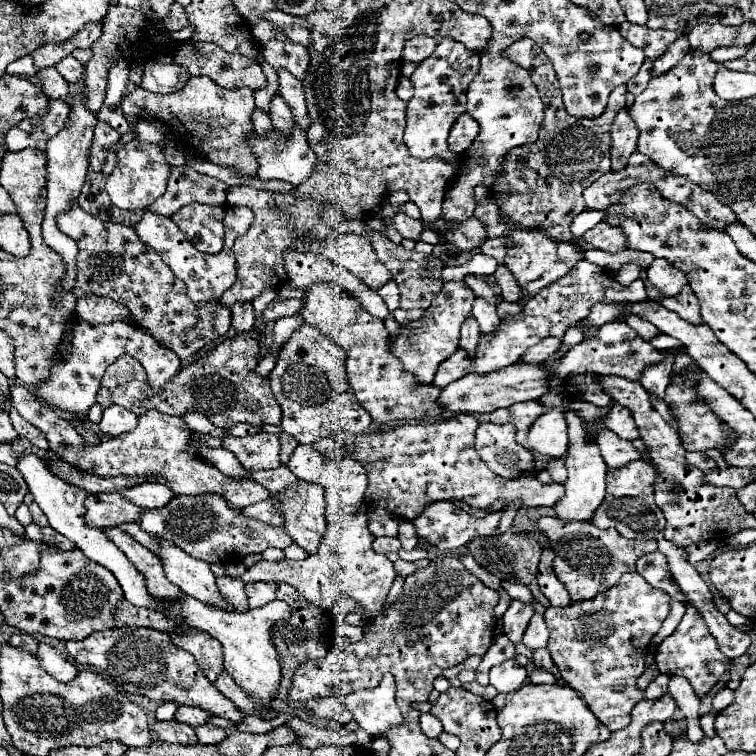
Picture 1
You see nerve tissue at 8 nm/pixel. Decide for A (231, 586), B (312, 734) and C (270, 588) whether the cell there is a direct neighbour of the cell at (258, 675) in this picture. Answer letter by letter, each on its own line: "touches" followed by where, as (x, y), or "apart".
A: touches (241, 611)
B: apart
C: touches (263, 604)

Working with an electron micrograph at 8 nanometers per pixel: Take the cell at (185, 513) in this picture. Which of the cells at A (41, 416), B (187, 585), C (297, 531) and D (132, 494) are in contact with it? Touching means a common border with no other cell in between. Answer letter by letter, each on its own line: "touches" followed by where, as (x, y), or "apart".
A: touches (212, 492)
B: touches (185, 551)
C: touches (288, 533)
D: touches (161, 506)

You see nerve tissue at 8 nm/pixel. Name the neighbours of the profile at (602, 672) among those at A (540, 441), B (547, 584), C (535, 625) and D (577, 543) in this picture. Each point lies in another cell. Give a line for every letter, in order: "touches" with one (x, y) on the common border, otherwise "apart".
A: apart
B: touches (560, 606)
C: touches (547, 629)
D: touches (604, 591)

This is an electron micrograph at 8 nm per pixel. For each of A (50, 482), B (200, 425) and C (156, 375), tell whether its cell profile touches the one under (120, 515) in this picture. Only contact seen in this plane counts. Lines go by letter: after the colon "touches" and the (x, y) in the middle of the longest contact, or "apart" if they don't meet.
A: touches (85, 514)
B: apart
C: apart

